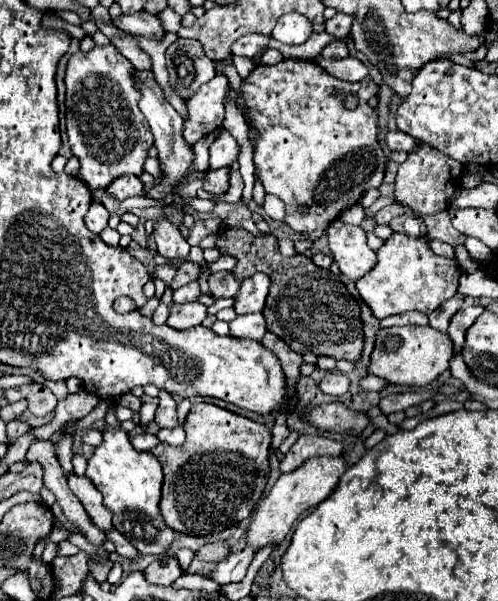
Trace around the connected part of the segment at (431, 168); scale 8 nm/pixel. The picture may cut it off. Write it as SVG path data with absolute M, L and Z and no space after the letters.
M418 144L418 148L408 154L406 162L398 166L394 196L400 204L410 206L418 214L436 214L448 208L448 198L454 194L454 190L460 188L462 174L464 166L460 162L448 158L446 154L426 144Z

